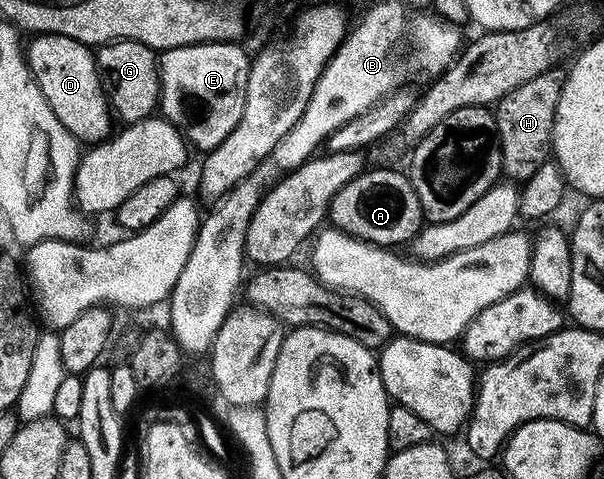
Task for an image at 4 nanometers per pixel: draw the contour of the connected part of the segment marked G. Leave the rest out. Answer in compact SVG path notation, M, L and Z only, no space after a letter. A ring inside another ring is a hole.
M123 40L122 42L106 42L105 45L96 47L95 57L105 97L109 99L112 113L120 121L122 118L122 123L138 122L150 117L158 109L161 101L158 51L152 50L147 44L139 44L135 40Z

